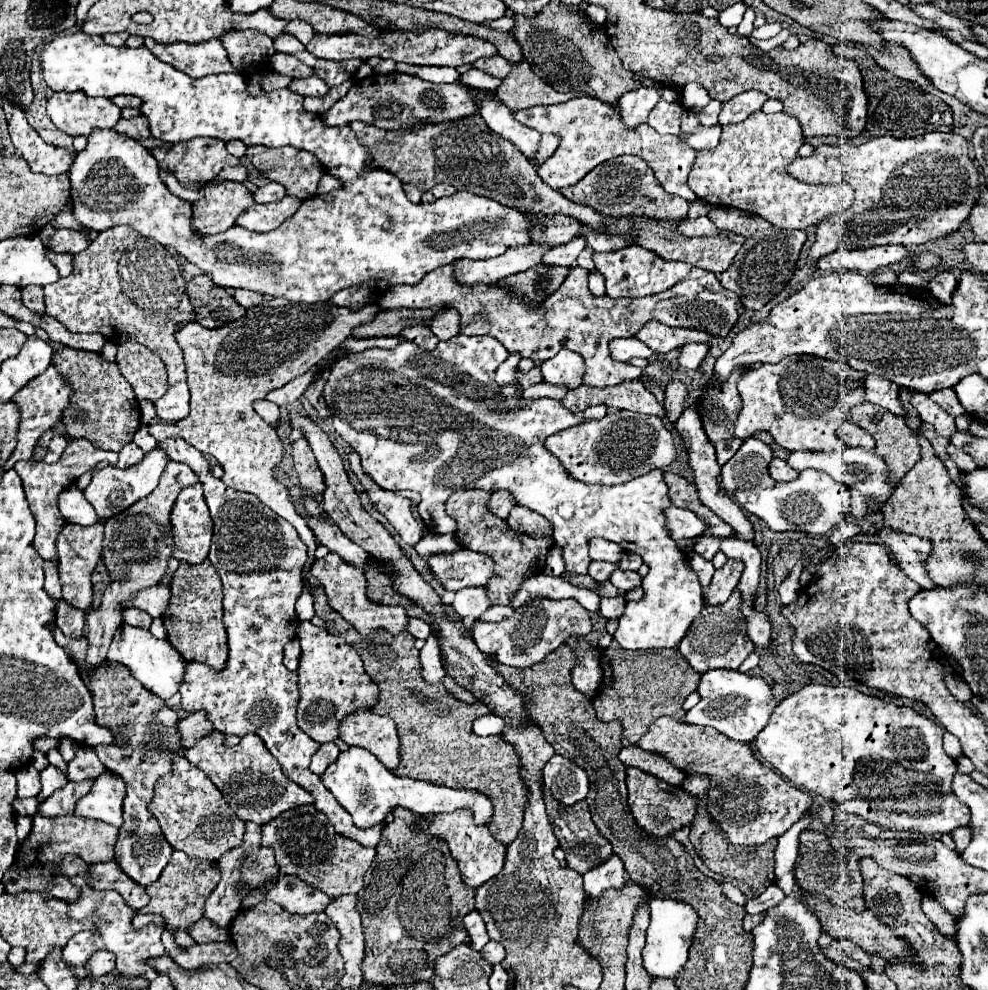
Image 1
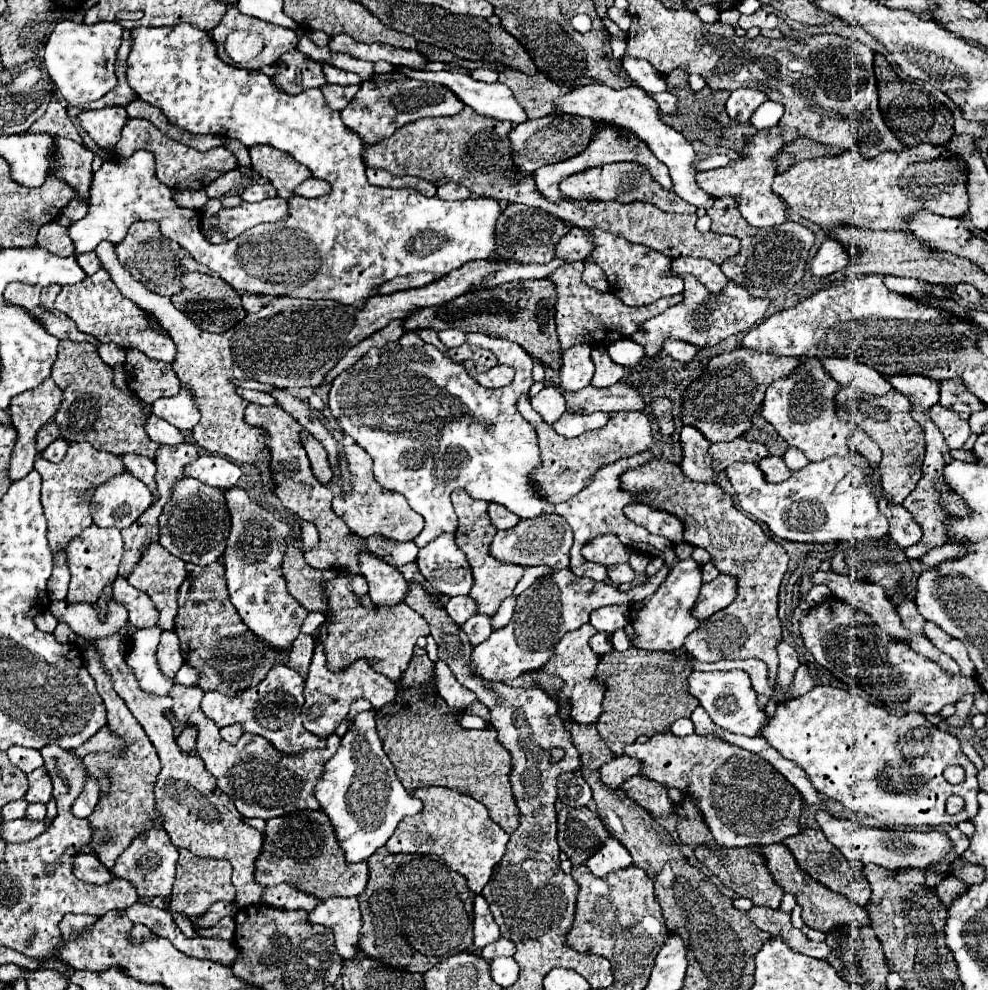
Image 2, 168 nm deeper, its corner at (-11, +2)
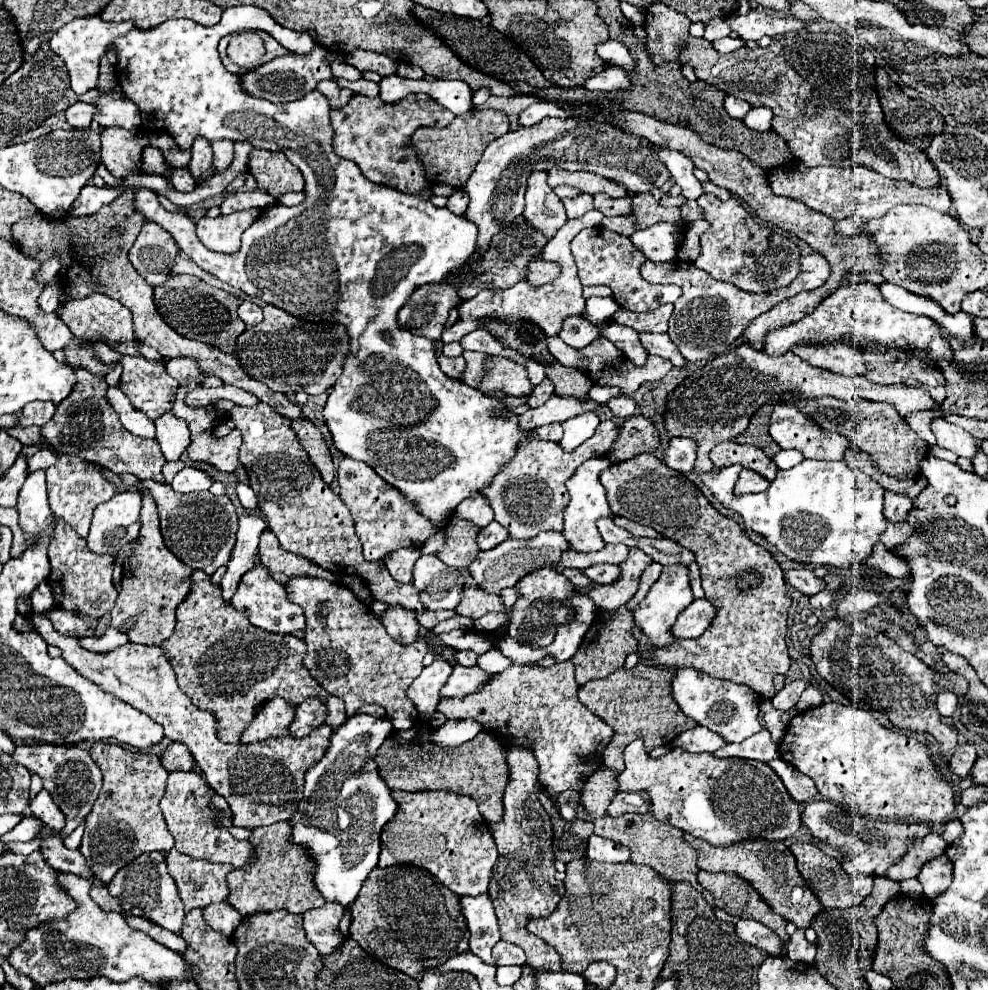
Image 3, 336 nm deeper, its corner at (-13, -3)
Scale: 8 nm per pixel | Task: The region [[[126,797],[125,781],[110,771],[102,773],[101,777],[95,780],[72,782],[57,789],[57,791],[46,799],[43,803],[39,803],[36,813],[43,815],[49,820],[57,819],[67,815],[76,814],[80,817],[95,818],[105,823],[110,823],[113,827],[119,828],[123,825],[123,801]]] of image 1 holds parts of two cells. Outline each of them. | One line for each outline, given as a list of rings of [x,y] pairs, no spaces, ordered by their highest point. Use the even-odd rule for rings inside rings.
[[[110,771],[93,780],[88,794],[77,801],[75,814],[95,818],[113,827],[123,825],[123,801],[126,797],[125,781]]]
[[[68,780],[64,787],[57,789],[43,803],[39,803],[36,813],[49,820],[75,814],[77,801],[89,793],[92,784],[93,780],[79,782]]]

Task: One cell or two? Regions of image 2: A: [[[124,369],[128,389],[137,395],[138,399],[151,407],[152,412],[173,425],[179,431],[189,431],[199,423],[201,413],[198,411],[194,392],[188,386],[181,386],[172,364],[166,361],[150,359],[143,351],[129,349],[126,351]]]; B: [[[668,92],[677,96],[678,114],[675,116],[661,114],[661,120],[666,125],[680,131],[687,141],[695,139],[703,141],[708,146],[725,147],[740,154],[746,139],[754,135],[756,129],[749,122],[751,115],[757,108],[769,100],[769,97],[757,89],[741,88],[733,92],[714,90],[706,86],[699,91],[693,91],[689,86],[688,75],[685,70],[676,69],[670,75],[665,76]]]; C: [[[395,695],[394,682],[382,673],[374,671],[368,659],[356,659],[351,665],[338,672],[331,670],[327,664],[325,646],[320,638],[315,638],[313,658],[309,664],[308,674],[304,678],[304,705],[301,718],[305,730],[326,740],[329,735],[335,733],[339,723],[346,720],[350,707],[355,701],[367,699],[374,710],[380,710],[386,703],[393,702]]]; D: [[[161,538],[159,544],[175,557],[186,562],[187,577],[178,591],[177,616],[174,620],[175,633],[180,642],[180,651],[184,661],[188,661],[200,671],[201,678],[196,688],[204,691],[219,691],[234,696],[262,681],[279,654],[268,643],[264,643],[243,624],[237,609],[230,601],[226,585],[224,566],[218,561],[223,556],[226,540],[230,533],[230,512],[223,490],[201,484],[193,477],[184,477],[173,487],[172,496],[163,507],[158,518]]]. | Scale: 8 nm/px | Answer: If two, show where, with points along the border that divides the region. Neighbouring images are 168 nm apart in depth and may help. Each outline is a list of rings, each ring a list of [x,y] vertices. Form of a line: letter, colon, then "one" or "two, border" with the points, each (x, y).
A: two, border (182, 386), (171, 396), (160, 396), (150, 406)
B: two, border (730, 92), (725, 102), (726, 113), (736, 122), (748, 122)
C: one
D: two, border (217, 561), (214, 560), (206, 565), (192, 562), (186, 563)

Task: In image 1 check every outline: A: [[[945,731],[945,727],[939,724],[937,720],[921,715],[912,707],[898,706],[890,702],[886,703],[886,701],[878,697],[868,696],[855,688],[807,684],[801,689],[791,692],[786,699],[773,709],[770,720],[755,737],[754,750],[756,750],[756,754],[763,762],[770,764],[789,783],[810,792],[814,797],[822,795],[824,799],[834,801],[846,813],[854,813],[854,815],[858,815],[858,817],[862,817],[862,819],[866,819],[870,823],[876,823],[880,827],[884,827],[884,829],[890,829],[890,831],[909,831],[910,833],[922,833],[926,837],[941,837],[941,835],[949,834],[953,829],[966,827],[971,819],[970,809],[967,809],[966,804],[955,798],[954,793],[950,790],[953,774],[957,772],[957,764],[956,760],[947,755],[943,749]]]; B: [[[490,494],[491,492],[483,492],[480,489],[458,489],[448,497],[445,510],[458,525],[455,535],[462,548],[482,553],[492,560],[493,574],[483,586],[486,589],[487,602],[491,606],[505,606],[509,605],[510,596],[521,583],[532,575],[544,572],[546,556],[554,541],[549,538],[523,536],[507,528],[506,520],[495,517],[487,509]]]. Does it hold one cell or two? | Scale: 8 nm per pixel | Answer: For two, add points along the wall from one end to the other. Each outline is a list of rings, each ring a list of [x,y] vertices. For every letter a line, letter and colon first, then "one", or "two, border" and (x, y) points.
A: one
B: one

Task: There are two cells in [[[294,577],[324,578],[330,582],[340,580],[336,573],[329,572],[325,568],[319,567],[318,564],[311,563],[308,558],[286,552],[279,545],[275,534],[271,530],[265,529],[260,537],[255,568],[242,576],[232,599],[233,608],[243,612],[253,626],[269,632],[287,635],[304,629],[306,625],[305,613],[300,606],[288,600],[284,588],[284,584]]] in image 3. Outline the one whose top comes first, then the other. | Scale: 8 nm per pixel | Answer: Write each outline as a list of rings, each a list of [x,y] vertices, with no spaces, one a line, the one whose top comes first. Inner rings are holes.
[[[265,529],[260,537],[258,558],[267,568],[271,578],[283,586],[290,578],[294,577],[324,578],[330,582],[340,580],[336,573],[329,572],[325,568],[319,567],[318,564],[311,563],[308,558],[286,552],[279,545],[275,534],[269,529]]]
[[[259,558],[255,559],[255,568],[242,576],[233,596],[232,605],[235,610],[243,612],[253,626],[269,632],[280,633],[280,635],[292,634],[294,631],[304,629],[306,625],[303,609],[288,600],[284,586],[271,578]]]

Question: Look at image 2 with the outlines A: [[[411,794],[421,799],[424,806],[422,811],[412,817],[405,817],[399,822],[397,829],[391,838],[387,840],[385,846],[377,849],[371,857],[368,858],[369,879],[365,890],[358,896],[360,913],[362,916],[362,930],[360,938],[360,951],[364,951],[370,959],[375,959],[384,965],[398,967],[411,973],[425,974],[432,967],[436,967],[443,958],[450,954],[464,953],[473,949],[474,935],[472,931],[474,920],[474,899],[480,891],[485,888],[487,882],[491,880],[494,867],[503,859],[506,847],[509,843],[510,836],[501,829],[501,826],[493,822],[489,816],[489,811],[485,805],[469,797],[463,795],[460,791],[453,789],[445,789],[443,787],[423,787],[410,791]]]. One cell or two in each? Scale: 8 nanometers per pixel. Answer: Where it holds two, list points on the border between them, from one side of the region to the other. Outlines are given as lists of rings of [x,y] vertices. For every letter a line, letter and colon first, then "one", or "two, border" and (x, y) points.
A: two, border (383, 847), (393, 853), (417, 852), (436, 854), (450, 868), (456, 870), (476, 894)

